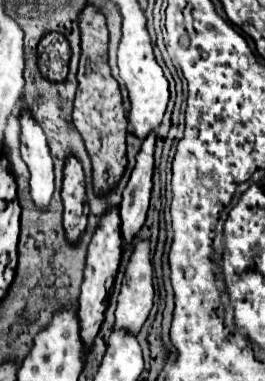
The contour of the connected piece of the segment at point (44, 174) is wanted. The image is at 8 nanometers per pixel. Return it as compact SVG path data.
M22 104L22 110L20 110L20 128L22 128L20 130L20 154L22 154L22 160L26 162L28 170L30 170L30 192L32 192L32 198L34 198L34 202L38 206L48 206L50 198L52 198L52 192L54 192L52 156L50 156L50 150L48 150L46 136L42 132L42 128L36 126L36 120L28 112L28 108L24 108L24 104Z

